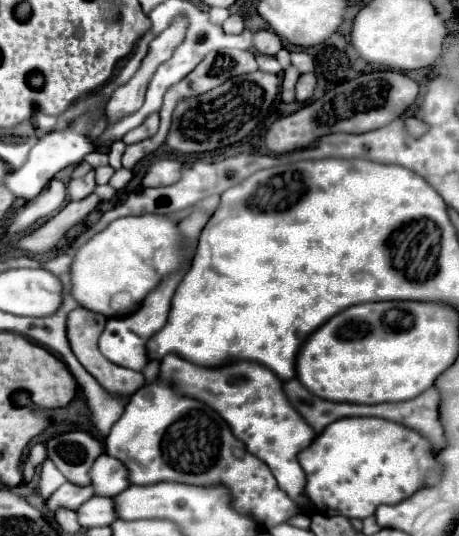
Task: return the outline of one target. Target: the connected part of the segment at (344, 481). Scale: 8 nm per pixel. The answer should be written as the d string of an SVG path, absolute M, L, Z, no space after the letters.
M347 417L331 423L327 431L319 433L315 441L299 453L299 463L307 473L307 495L315 501L317 511L325 515L343 515L347 519L371 517L381 503L395 505L411 497L419 487L435 485L439 471L443 471L443 465L431 451L431 443L417 431L375 417Z

